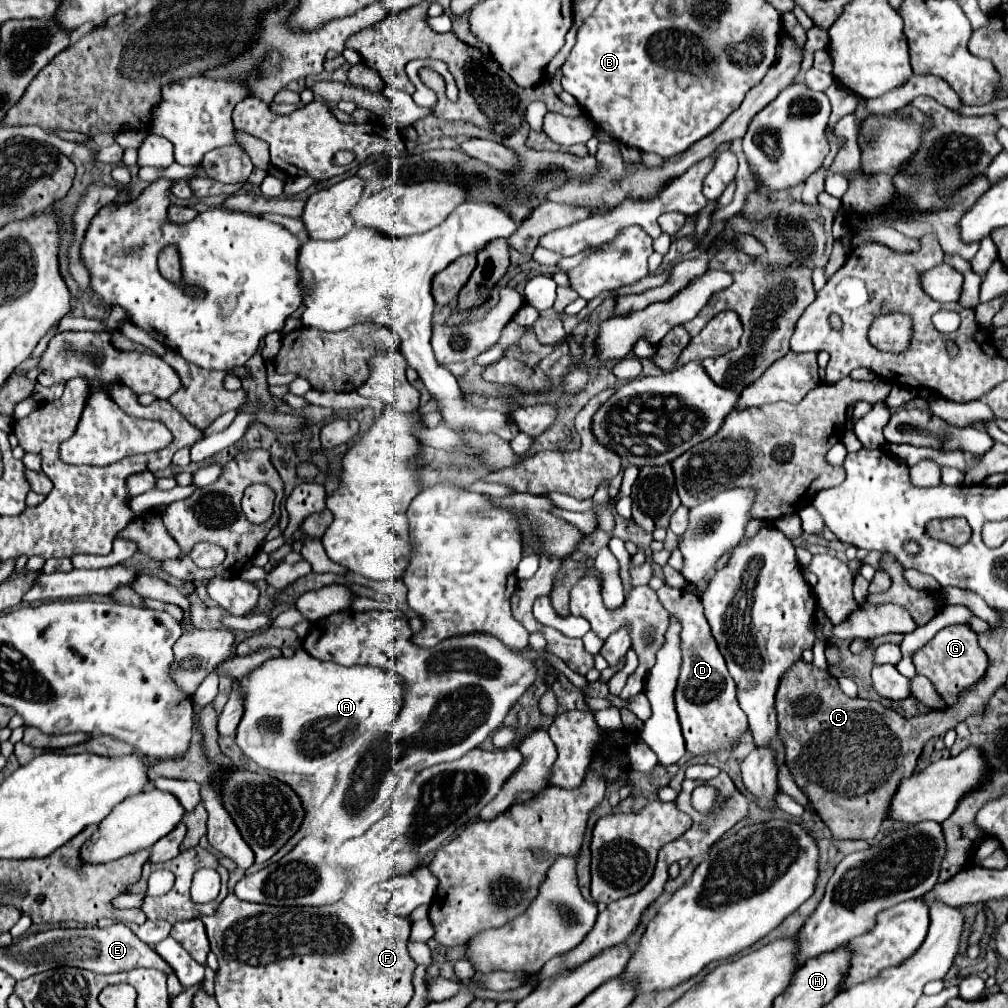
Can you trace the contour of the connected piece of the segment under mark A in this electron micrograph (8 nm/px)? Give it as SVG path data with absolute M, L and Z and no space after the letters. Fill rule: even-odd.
M298 649L288 659L268 659L260 667L242 675L238 681L238 693L244 697L244 717L240 719L240 725L236 729L236 745L248 759L258 763L266 771L312 775L322 765L334 761L340 751L362 733L368 717L370 729L380 729L384 725L390 725L402 709L402 681L394 671L368 665L340 667L336 663L312 659L304 649Z

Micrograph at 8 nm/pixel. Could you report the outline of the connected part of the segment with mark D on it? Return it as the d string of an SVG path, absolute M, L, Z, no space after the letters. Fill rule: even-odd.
M668 585L658 591L660 603L680 621L680 649L682 649L682 667L678 685L674 691L676 713L680 719L682 735L686 741L686 749L692 755L706 755L712 751L732 751L738 745L740 737L748 731L748 717L738 705L736 683L732 681L726 661L720 655L716 639L712 637L712 629L708 619L704 617L704 607L698 595L688 589L672 589Z

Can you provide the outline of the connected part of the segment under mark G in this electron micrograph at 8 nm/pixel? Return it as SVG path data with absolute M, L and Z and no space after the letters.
M950 625L936 633L936 637L916 651L914 665L918 675L928 677L934 687L940 691L944 701L952 705L958 699L958 693L970 685L974 685L988 667L988 657L978 645L978 635L972 631L970 625Z

